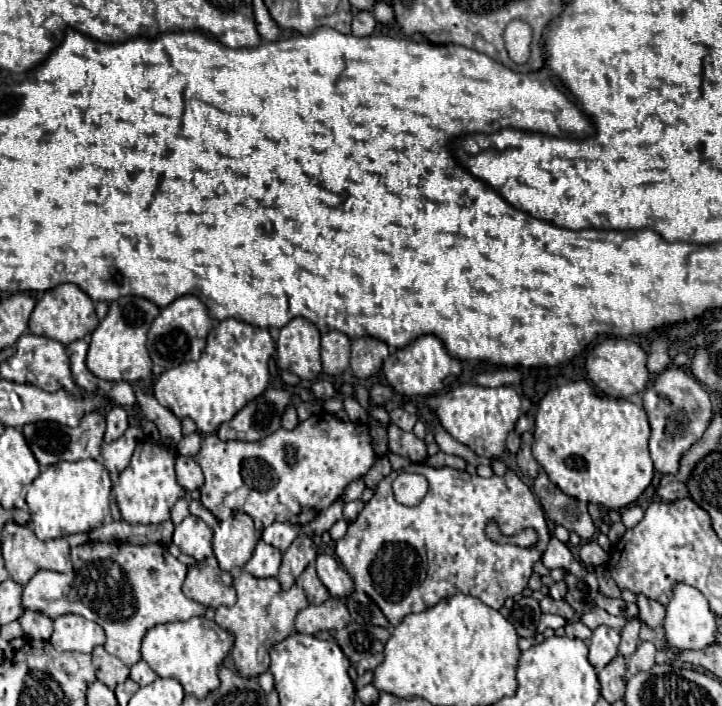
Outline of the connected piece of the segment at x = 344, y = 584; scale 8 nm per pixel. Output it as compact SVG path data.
M321 553L317 557L315 563L317 575L321 579L321 583L327 587L327 591L333 597L345 597L353 591L353 579L349 577L349 573L339 565L339 561L327 553Z

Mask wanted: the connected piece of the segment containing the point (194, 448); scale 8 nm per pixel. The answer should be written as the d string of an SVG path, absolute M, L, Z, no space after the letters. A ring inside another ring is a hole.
M193 433L193 435L183 437L177 443L177 453L183 455L183 457L193 457L193 455L199 453L199 447L201 447L201 435L199 433Z

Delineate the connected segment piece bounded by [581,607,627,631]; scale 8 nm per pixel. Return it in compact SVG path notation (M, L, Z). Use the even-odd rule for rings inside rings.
M593 607L589 613L585 613L585 615L581 617L581 621L583 621L589 629L595 629L595 627L599 627L599 625L607 625L607 627L613 627L613 629L617 629L617 631L621 631L621 629L625 627L625 623L627 623L627 619L609 615L607 611L603 611L603 609L599 609L599 607Z

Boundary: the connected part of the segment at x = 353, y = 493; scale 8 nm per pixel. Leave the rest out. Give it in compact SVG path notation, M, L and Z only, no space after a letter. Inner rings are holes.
M357 479L357 481L353 481L353 483L343 491L341 499L343 499L343 501L355 501L355 499L359 499L359 497L361 497L363 489L365 489L363 479Z

